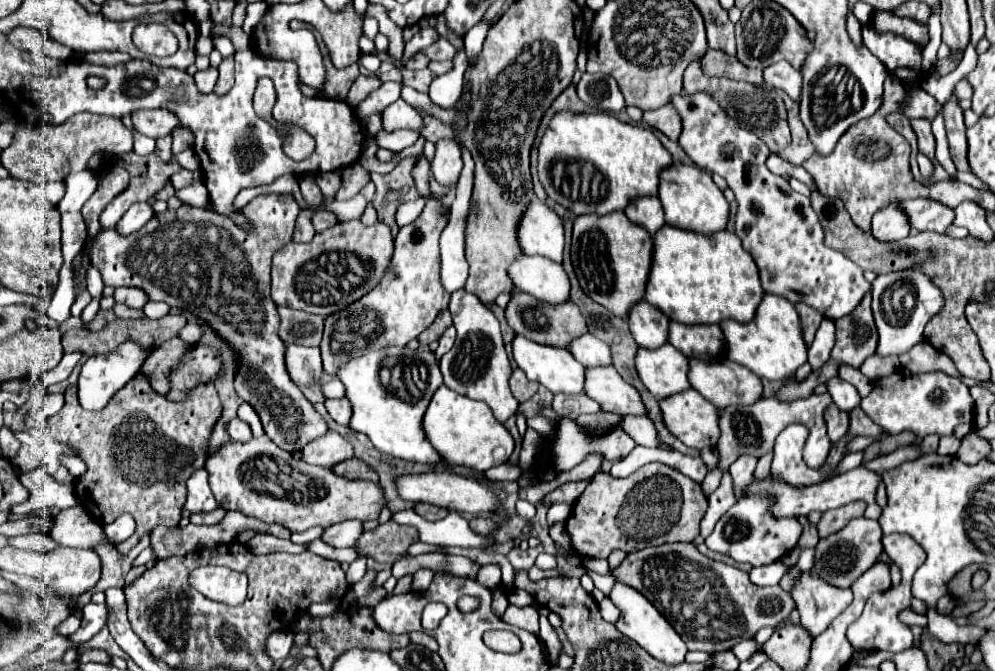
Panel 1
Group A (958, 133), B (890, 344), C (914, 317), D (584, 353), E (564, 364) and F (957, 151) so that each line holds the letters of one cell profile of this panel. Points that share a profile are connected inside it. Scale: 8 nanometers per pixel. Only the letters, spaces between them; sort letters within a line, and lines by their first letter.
A F
B C
D
E

